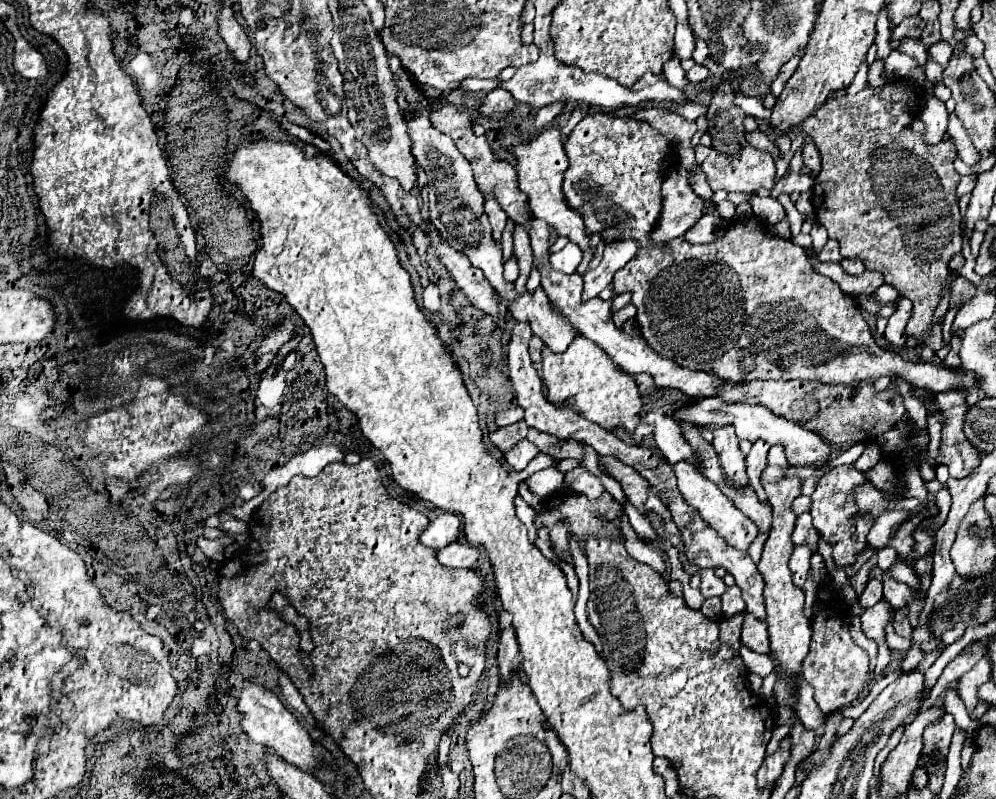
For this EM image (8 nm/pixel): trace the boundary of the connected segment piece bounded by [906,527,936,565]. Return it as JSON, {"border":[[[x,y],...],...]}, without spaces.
{"border":[[[920,527],[916,529],[916,533],[914,533],[914,551],[912,551],[912,555],[906,559],[906,563],[908,565],[914,565],[914,561],[918,559],[918,557],[924,557],[928,551],[930,551],[930,547],[932,547],[932,541],[934,541],[934,531],[936,529],[932,529],[932,533],[926,533],[926,531],[922,531]]]}

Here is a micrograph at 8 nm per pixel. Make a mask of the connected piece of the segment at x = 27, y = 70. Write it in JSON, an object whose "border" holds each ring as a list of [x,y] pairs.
{"border":[[[12,31],[14,35],[14,69],[24,77],[24,79],[36,79],[44,77],[48,73],[46,59],[42,57],[40,51],[34,51],[34,47],[20,35],[18,31]]]}

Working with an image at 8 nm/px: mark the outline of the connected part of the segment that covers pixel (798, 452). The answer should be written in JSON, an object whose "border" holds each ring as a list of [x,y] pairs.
{"border":[[[698,399],[692,407],[684,409],[684,405],[676,405],[676,419],[684,419],[692,425],[734,425],[736,427],[736,435],[738,439],[746,439],[750,443],[754,443],[756,439],[762,439],[770,445],[782,445],[786,459],[790,465],[794,467],[810,467],[810,465],[824,465],[830,461],[830,443],[826,443],[824,439],[820,439],[820,435],[816,435],[814,431],[806,431],[802,427],[798,427],[792,421],[780,419],[778,415],[774,415],[772,411],[768,411],[762,405],[738,405],[738,403],[726,403],[722,399]]]}

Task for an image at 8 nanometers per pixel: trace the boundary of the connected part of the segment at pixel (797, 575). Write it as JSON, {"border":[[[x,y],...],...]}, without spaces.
{"border":[[[794,545],[792,557],[790,557],[790,571],[792,571],[792,579],[796,587],[802,587],[808,577],[810,555],[812,555],[812,549],[808,545]]]}

